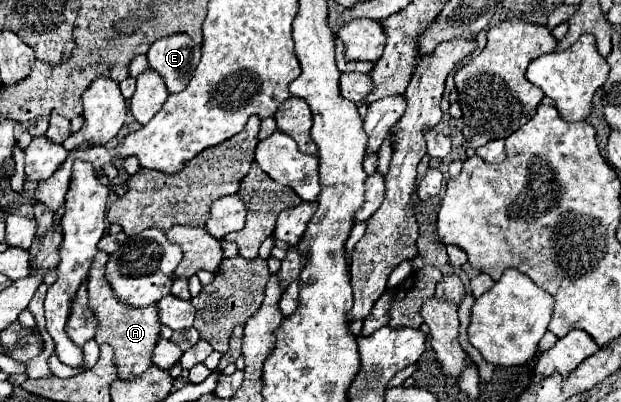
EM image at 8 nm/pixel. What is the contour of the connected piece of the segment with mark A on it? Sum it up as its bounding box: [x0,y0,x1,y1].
[88,251,160,379]

